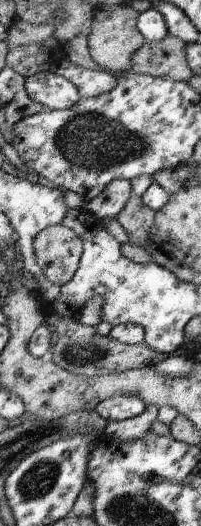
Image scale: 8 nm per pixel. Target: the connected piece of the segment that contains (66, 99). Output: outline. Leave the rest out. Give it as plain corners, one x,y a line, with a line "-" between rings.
56,71
31,76
27,89
36,102
54,111
72,108
83,99
81,88

